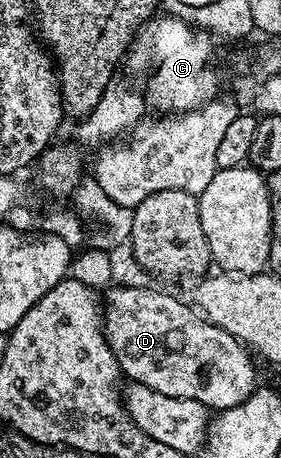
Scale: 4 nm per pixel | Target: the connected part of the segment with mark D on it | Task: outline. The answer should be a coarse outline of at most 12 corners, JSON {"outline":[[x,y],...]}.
{"outline":[[155,288],[105,292],[128,381],[209,410],[256,391],[248,349]]}

